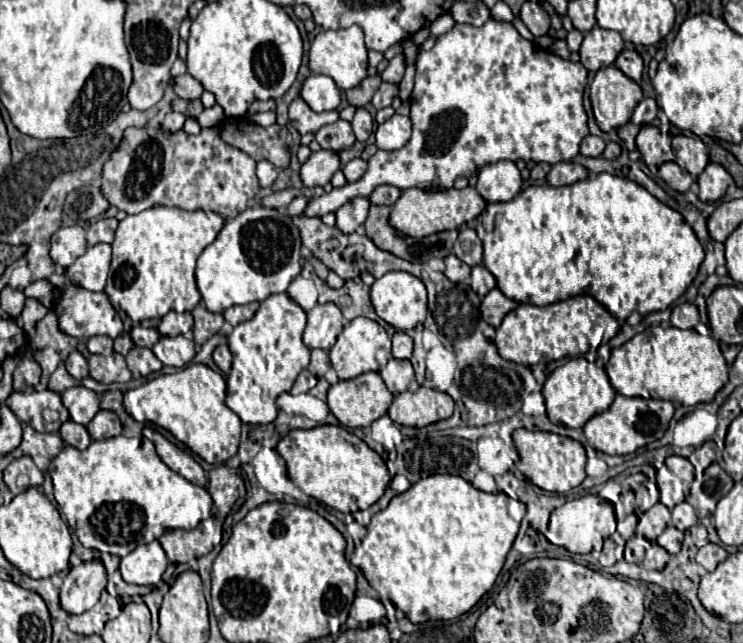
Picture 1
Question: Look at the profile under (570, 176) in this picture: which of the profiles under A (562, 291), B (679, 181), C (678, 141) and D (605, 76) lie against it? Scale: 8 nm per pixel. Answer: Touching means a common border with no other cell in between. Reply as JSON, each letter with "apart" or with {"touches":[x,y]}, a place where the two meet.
{"A":{"touches":[567,184]},"B":"apart","C":"apart","D":"apart"}

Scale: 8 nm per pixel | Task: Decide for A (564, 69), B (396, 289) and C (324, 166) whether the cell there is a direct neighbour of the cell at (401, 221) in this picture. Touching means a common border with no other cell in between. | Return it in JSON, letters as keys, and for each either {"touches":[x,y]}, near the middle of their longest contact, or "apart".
{"A":{"touches":[427,189]},"B":"apart","C":"apart"}

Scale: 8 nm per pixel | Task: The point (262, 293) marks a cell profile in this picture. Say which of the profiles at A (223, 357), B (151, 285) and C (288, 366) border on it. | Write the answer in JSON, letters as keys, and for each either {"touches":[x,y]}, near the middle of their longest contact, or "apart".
{"A":"apart","B":{"touches":[198,257]},"C":{"touches":[272,294]}}

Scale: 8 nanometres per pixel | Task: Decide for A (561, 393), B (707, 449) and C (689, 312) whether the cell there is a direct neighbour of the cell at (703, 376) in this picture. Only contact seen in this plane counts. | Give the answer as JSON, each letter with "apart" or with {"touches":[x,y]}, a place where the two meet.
{"A":{"touches":[609,380]},"B":"apart","C":{"touches":[680,328]}}

